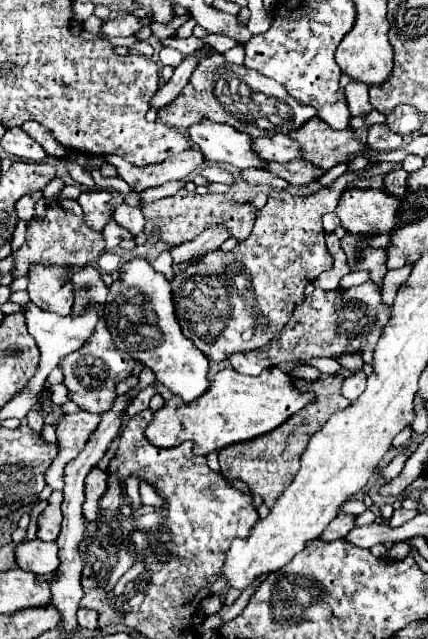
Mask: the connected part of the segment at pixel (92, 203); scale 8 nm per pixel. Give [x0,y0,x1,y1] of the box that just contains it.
[78,190,112,232]

